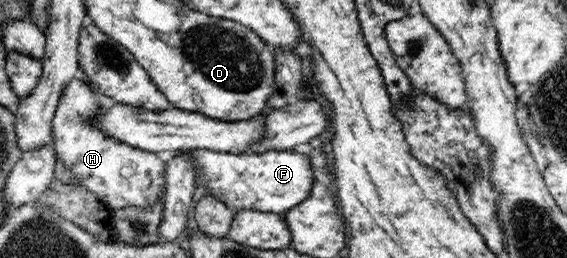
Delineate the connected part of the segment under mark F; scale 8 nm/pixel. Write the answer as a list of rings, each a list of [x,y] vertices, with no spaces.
[[[197,150],[201,161],[201,176],[208,190],[217,193],[229,207],[257,208],[259,211],[287,213],[309,200],[317,185],[315,171],[309,154],[295,150],[268,151],[259,155],[243,155],[239,152]]]

